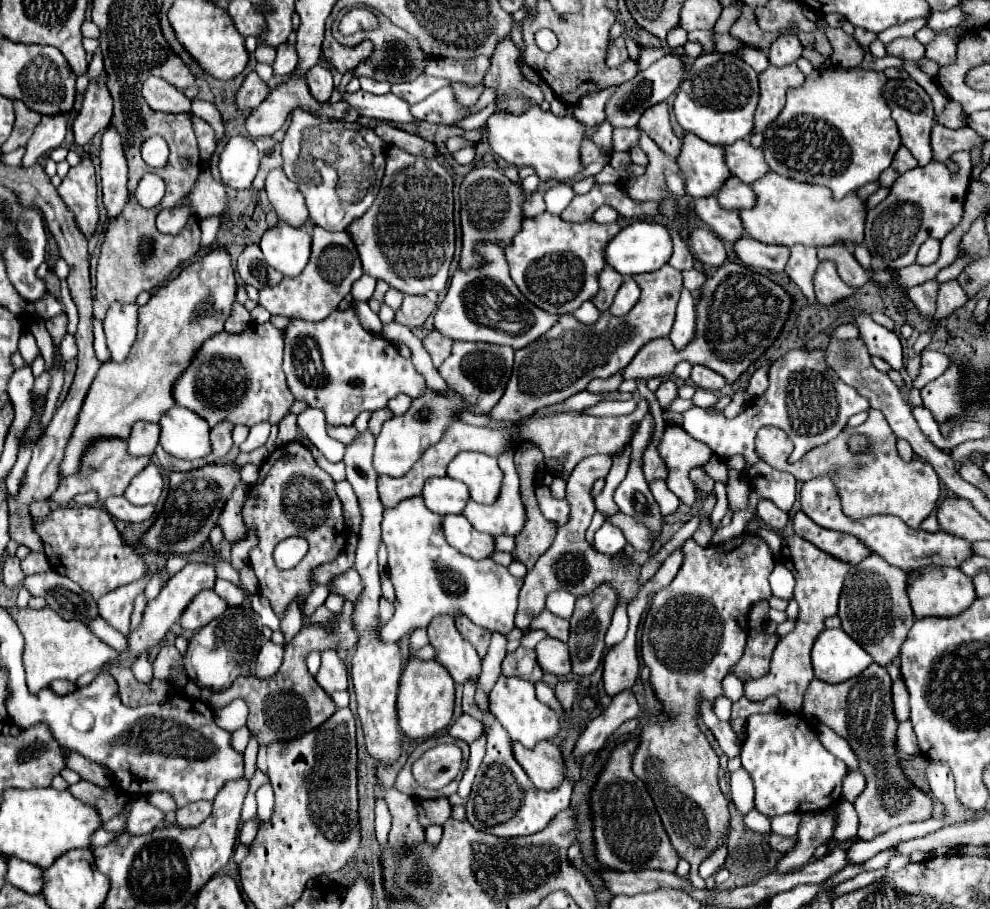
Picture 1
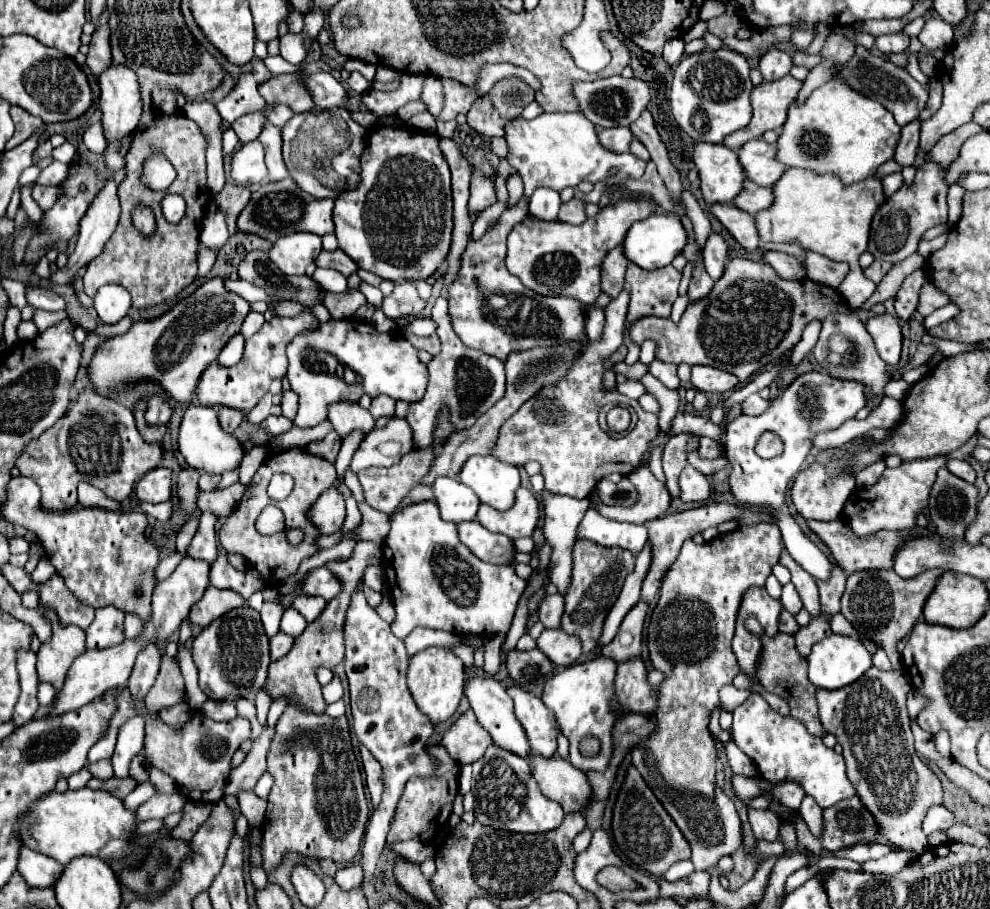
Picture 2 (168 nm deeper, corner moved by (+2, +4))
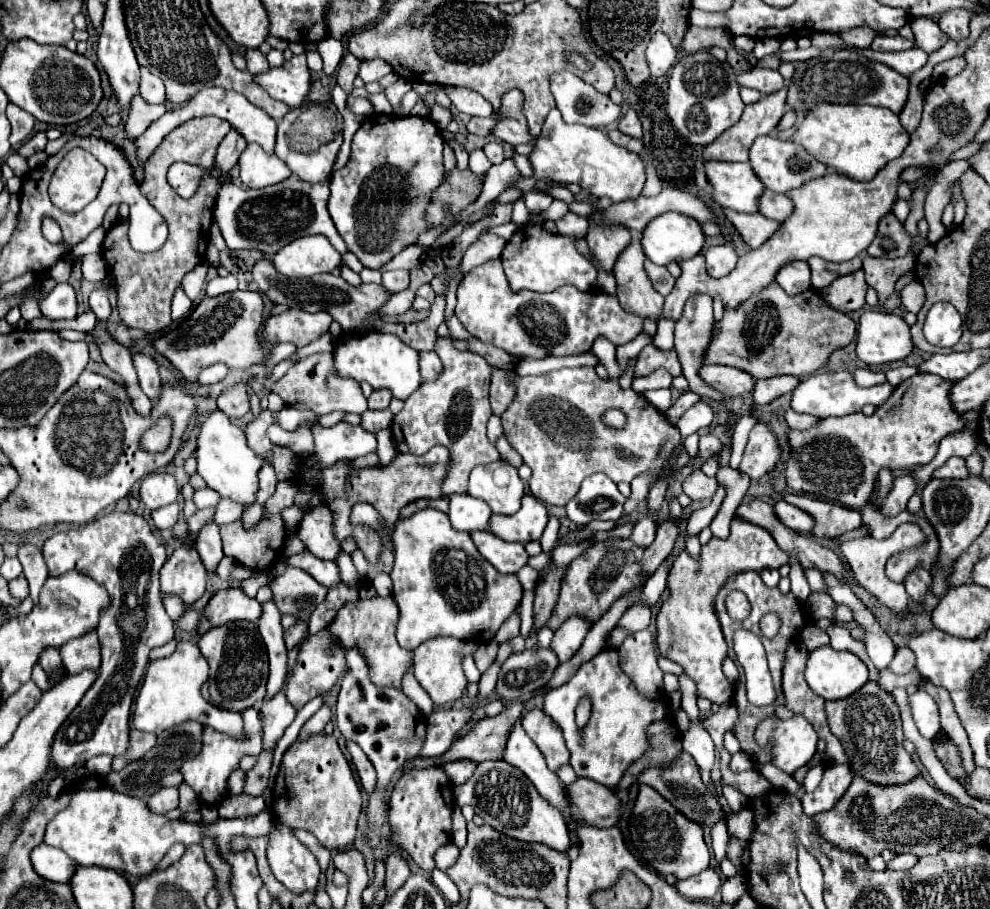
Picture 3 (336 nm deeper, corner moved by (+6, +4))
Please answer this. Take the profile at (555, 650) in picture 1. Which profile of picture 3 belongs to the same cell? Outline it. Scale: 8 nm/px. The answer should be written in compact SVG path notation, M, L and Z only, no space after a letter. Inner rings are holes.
M574 616L574 618L566 620L566 622L554 632L550 650L556 652L556 656L558 656L560 662L570 660L570 658L578 652L584 636L586 636L586 632L588 632L588 628L590 628L590 624L586 624L584 620L578 620L578 616Z

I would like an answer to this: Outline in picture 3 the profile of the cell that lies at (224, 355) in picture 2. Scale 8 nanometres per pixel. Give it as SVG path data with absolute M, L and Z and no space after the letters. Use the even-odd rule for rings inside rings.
M220 362L212 364L212 366L208 366L208 368L204 368L200 372L200 384L204 384L204 386L216 384L216 382L224 380L226 374L228 374L228 366L226 364L220 364Z

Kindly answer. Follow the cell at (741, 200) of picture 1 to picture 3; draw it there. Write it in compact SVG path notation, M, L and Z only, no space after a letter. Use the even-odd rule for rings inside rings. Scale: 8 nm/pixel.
M764 190L764 194L758 198L758 212L764 214L766 218L782 222L782 220L786 220L786 216L790 216L792 204L786 194L776 194L776 192Z

